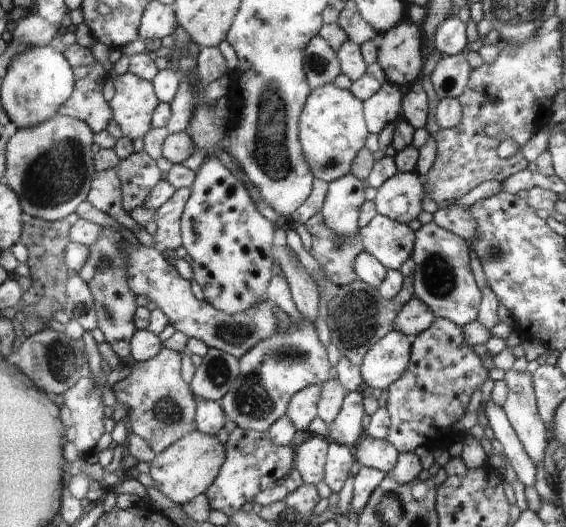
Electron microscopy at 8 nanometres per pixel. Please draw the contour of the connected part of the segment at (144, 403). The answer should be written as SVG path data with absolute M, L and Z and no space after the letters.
M163 347L153 359L136 362L130 375L118 382L113 391L117 395L117 404L126 406L128 411L129 432L144 439L155 454L195 429L197 399L190 384L181 377L181 355L175 350Z

